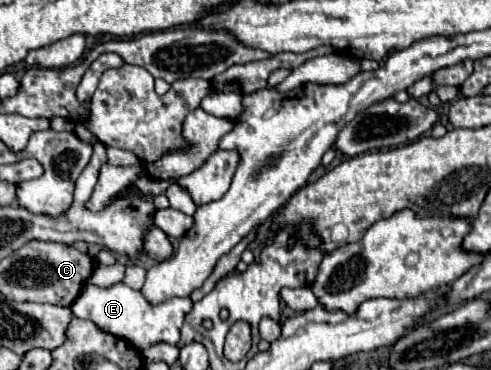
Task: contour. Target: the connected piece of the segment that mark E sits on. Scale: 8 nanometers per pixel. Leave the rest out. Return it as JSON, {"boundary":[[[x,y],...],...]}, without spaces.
{"boundary":[[[117,282],[109,288],[85,284],[83,292],[79,292],[79,300],[75,300],[75,304],[71,304],[73,316],[91,320],[101,330],[105,330],[117,338],[129,340],[131,344],[135,344],[141,350],[151,348],[153,344],[159,344],[159,342],[177,344],[179,342],[179,330],[183,326],[183,318],[191,308],[193,308],[191,298],[171,298],[167,302],[153,306],[143,298],[141,292],[129,288],[123,282]]]}

